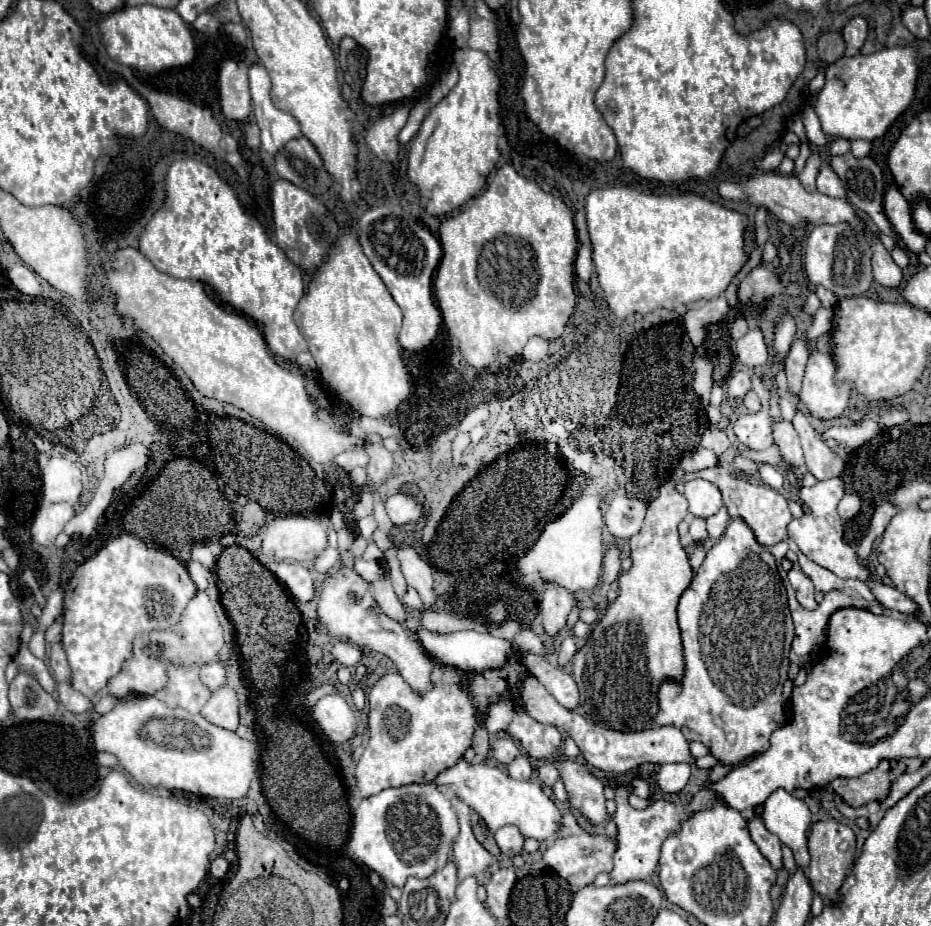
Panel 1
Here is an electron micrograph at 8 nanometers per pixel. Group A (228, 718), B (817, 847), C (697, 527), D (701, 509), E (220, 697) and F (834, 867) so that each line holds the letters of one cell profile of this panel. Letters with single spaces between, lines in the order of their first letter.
A E
B F
C
D

